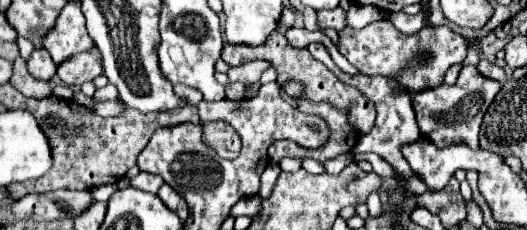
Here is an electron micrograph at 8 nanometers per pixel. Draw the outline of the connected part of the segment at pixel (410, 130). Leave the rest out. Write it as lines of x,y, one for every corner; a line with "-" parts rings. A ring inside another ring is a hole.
311,43
309,47
309,53
321,61
323,65
327,65
343,83
349,83
353,87
357,87
363,95
367,95
367,99
371,99
375,103
375,109
377,109
377,119
375,119
375,125
373,125
373,131
369,131
367,135
361,135
361,139
357,141
357,145
353,147
353,153
367,153
367,151
373,151
377,153
381,159
385,159
393,169
397,169
403,177
415,177
415,173
411,171
411,167
407,165
407,159
403,157
401,153
401,147
411,143
411,141
417,141
421,137
419,133
419,127
417,127
417,121
415,121
415,111
411,107
411,93
407,91
407,87
403,87
403,83
399,83
395,77
379,77
379,75
349,75
345,71
341,71
327,47
323,43

